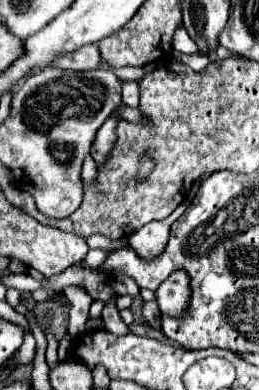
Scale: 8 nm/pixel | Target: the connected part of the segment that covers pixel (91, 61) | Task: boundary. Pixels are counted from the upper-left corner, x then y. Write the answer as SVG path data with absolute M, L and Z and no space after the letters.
M90 44L90 46L82 46L78 54L66 54L66 58L58 58L54 66L62 70L94 70L100 66L100 62L102 56L98 44Z

